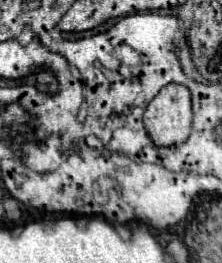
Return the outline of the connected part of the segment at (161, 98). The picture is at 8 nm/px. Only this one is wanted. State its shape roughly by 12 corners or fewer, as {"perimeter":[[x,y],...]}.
{"perimeter":[[168,84],[146,106],[154,146],[184,142],[190,92]]}

